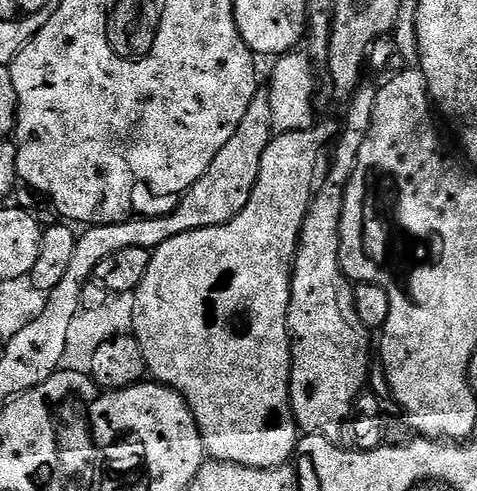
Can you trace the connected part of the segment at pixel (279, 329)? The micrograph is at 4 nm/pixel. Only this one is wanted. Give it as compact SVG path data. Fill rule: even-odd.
M332 119L317 120L308 127L306 130L299 133L280 133L277 134L271 141L268 142L266 153L262 153L262 167L260 169L260 176L254 185L254 193L250 197L250 201L246 205L246 209L242 209L242 213L238 213L238 217L234 217L226 225L218 225L210 229L198 229L190 233L182 233L182 237L174 237L170 241L166 241L166 245L156 248L152 252L152 260L150 261L150 269L146 269L146 277L142 277L142 281L138 285L135 294L134 307L133 307L133 325L131 334L140 342L142 349L142 357L144 358L144 366L147 374L151 376L155 382L174 389L178 394L184 398L186 405L192 410L194 421L200 430L200 436L204 442L204 450L209 460L218 463L237 463L238 465L246 465L247 467L257 467L258 469L270 469L271 467L283 467L295 456L296 453L296 440L298 438L298 428L295 419L292 418L292 398L290 397L290 373L292 372L292 344L288 334L288 306L290 305L290 289L292 288L292 260L296 258L296 246L300 244L300 230L306 221L306 213L312 204L312 197L314 194L314 184L316 179L316 151L324 150L328 143L329 145L337 138L339 134L339 122Z

